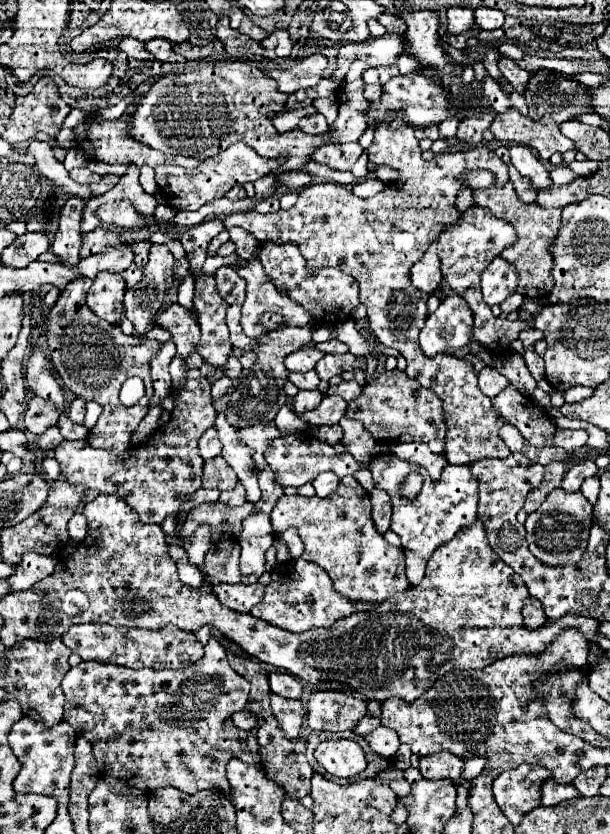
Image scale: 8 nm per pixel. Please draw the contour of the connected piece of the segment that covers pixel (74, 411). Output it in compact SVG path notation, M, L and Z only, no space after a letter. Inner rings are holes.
M74 399L72 401L72 405L68 407L68 417L70 417L72 423L78 423L78 425L84 423L84 411L86 411L84 405L86 405L84 399Z

